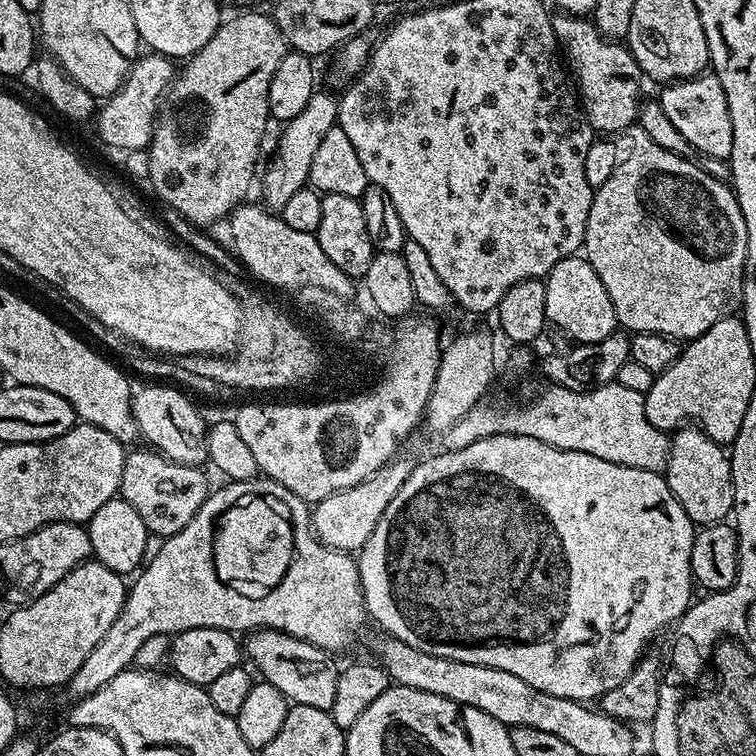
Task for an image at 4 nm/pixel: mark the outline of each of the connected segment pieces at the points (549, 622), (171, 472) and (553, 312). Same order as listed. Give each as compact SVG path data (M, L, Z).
M487 436L474 446L466 446L466 450L454 450L446 452L437 451L437 456L432 456L429 460L420 460L416 469L402 482L402 490L394 494L394 502L386 506L378 526L374 526L374 534L364 543L363 548L358 553L358 567L360 569L360 589L364 595L364 607L367 615L372 616L385 628L387 635L394 640L406 642L414 650L422 650L426 654L434 654L438 658L450 658L458 662L470 662L478 666L494 666L498 670L507 670L510 674L522 678L522 682L530 682L534 690L542 690L546 694L554 694L558 698L570 698L581 702L592 702L604 696L608 691L614 690L634 670L642 656L645 655L647 644L655 638L656 632L660 632L664 627L675 625L676 621L688 611L693 603L692 588L694 589L694 577L692 574L692 563L690 554L694 546L694 538L697 529L692 523L692 519L678 506L678 498L670 490L670 486L664 481L663 475L658 472L651 472L645 468L635 468L634 466L622 466L614 462L606 462L606 458L594 458L594 454L582 454L574 450L562 450L554 446L546 446L546 442L538 442L538 438L526 438L525 436Z
M155 450L147 451L129 451L125 455L118 496L121 500L128 500L130 506L134 506L134 510L138 510L138 514L142 514L142 522L146 522L149 533L167 538L178 534L178 530L182 530L182 526L186 526L186 522L190 522L190 518L194 518L194 514L198 514L202 502L209 494L210 485L208 485L207 478L204 477L205 469L203 467L194 464L176 464Z
M583 255L562 258L551 268L544 280L546 286L546 318L551 327L565 332L569 341L576 344L593 344L602 342L609 334L617 331L614 302L610 302L610 294L606 294L606 286L602 286L602 278L594 274L594 266L584 259Z

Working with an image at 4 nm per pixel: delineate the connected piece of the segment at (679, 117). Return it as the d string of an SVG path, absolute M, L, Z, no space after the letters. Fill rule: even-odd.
M701 74L691 76L688 80L677 80L663 85L664 88L658 96L662 106L662 114L670 118L670 126L676 127L678 134L696 148L701 157L722 158L728 160L734 146L734 126L730 126L730 106L726 106L726 90L722 90L722 82L718 82L715 74Z

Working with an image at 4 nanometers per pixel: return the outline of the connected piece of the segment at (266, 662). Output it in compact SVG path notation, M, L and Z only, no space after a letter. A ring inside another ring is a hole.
M261 628L251 633L247 640L246 656L247 659L248 656L252 659L251 667L258 673L260 680L270 682L270 686L278 686L278 690L282 690L284 697L292 704L305 704L318 706L318 710L331 710L334 706L334 689L338 686L338 664L332 661L335 660L333 653L324 652L318 646L300 638L294 638L285 632L275 632L273 628Z

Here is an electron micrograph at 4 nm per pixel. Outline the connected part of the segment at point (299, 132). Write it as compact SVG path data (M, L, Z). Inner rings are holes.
M317 90L313 92L306 110L298 114L298 118L290 118L283 125L284 133L280 136L280 141L276 144L276 153L272 156L272 161L268 164L268 169L264 172L264 184L268 189L264 192L263 203L267 205L273 213L279 214L282 206L286 206L287 200L298 191L299 188L308 184L310 174L310 162L314 159L318 145L322 142L324 135L337 127L338 124L338 100L328 92Z

